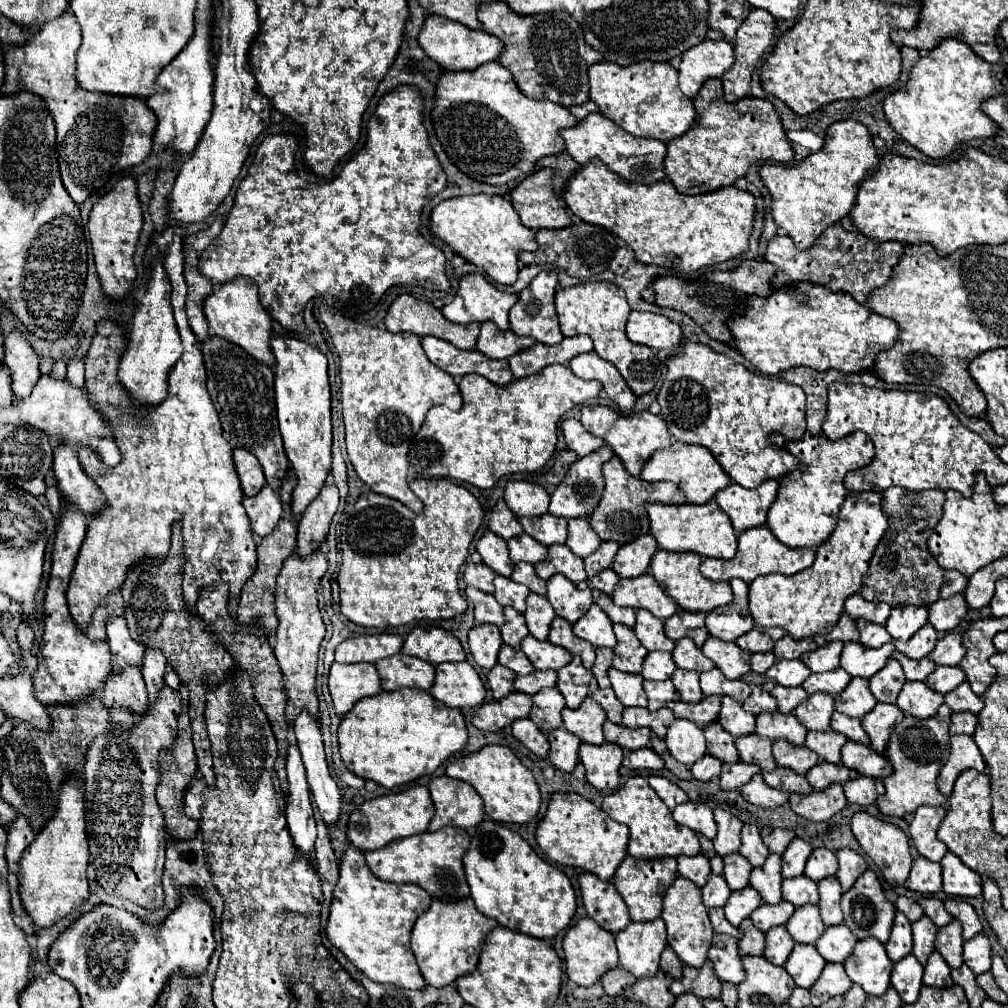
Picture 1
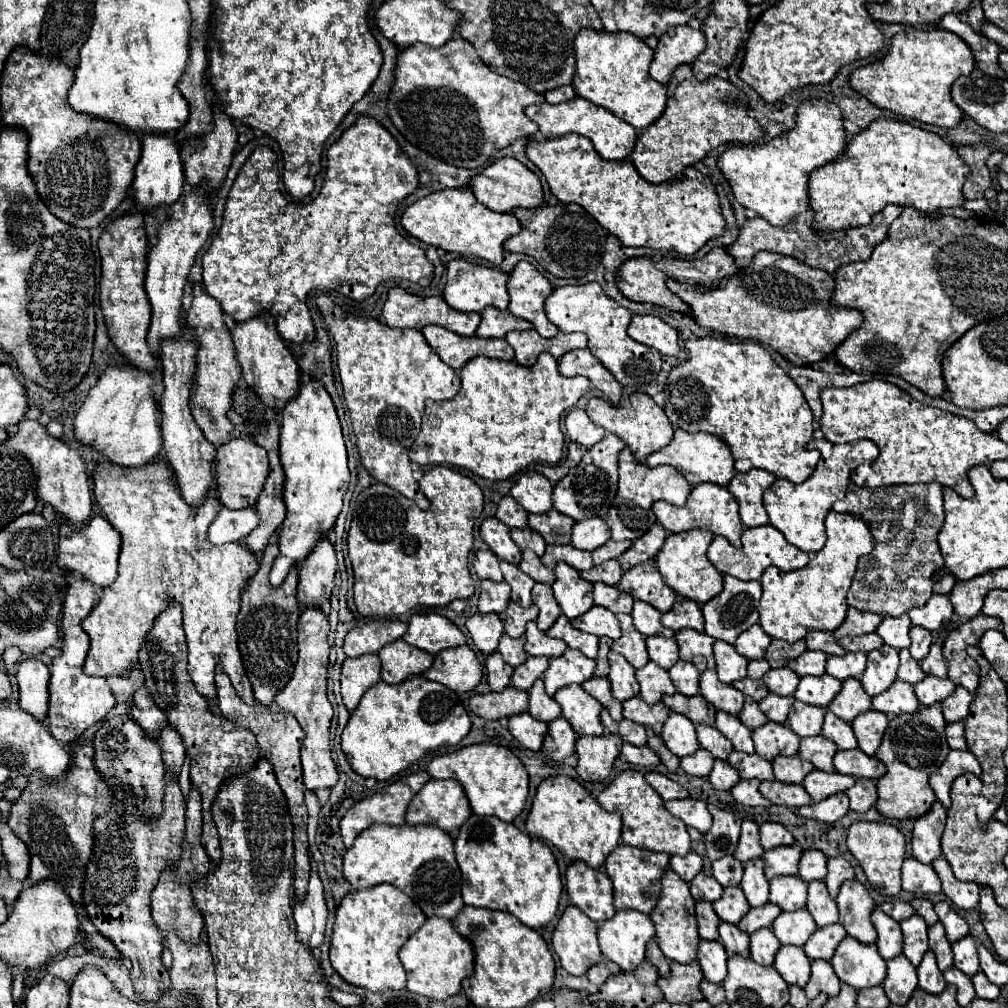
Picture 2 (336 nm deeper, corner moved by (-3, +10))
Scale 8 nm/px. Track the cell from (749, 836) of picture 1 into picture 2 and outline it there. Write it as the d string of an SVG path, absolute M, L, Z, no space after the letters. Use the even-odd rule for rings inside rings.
M743 821L743 827L741 827L741 837L739 837L739 845L735 849L735 859L745 863L745 861L751 861L751 859L757 859L761 857L765 851L763 847L759 845L759 827L757 823L753 821Z

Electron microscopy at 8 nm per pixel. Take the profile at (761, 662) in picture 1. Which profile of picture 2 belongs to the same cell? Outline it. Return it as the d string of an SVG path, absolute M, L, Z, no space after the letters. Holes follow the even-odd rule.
M765 659L761 661L749 661L749 667L747 667L747 677L749 679L761 679L767 671L769 671L769 663Z

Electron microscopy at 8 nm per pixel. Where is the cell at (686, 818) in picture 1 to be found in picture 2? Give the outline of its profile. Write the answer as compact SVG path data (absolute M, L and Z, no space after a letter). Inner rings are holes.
M675 799L665 801L665 807L669 813L673 813L677 819L681 819L687 827L697 829L699 833L707 833L711 829L711 813L707 811L707 803L695 801L695 799Z

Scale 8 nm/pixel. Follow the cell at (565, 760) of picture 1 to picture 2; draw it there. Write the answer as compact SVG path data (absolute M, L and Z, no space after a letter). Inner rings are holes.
M559 717L549 723L549 731L541 751L545 757L553 761L563 761L565 757L575 753L575 741L577 741L577 733L563 717Z

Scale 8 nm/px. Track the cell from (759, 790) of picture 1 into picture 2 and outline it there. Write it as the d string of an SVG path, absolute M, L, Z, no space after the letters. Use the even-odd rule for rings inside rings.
M749 779L749 781L739 781L733 789L731 795L737 803L741 805L749 805L749 807L769 807L771 803L759 793L759 781L757 779Z

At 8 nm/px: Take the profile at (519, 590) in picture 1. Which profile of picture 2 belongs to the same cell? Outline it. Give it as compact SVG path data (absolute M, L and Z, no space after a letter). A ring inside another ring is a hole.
M501 561L501 571L503 571L505 581L511 585L511 599L515 603L519 603L521 607L529 607L533 603L531 589L533 589L535 581L527 573L523 573L517 565L507 563L507 561Z

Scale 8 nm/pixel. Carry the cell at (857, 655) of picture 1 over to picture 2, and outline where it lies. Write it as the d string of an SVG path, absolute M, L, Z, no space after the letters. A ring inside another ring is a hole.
M845 653L843 657L829 657L825 671L837 677L839 681L845 681L849 677L861 679L865 671L865 661L867 661L865 653Z

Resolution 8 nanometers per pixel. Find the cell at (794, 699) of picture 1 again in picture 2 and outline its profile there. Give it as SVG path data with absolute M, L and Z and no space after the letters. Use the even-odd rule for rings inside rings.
M769 693L769 695L759 703L759 709L763 709L763 713L767 715L769 721L773 721L773 723L785 723L793 701L795 701L793 697L777 697L777 695Z

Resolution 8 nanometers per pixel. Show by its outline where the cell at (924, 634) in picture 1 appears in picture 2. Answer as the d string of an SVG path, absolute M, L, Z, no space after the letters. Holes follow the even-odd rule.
M913 627L909 631L909 637L911 637L911 647L909 647L911 657L915 661L921 661L929 653L929 645L931 645L933 637L931 637L931 633L927 629L921 629L921 627Z

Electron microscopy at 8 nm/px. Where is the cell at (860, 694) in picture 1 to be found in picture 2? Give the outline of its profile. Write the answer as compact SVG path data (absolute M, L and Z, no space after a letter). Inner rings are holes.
M853 677L845 679L843 689L833 699L831 713L839 715L847 723L853 723L853 719L857 715L861 715L863 711L869 711L869 709L871 709L871 697L865 693L861 683L857 679L853 679Z

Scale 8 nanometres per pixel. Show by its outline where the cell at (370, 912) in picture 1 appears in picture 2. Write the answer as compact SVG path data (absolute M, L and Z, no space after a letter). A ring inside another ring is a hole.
M393 885L351 891L337 907L331 939L331 965L351 985L383 993L405 989L405 969L397 957L401 945L425 923L423 911Z

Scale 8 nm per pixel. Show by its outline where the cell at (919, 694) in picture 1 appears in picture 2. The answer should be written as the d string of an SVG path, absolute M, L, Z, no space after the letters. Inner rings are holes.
M895 681L887 691L873 697L873 709L881 713L893 713L893 715L915 713L915 709L919 709L919 701L911 685L903 681Z

